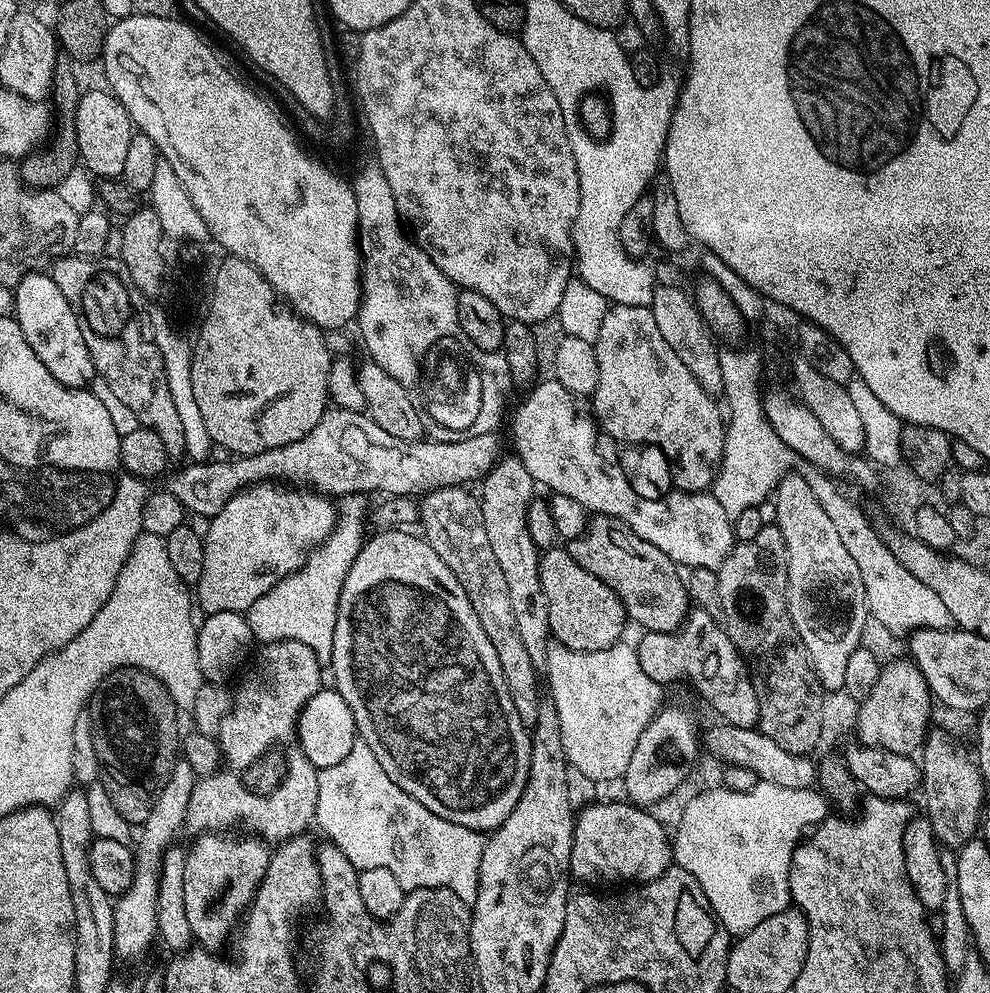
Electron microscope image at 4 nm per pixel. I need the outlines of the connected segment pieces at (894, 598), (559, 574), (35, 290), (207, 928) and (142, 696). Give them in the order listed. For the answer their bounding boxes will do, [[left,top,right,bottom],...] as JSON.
[[798,463,953,634],[539,546,626,652],[14,270,96,388],[182,832,270,950],[86,668,182,826]]

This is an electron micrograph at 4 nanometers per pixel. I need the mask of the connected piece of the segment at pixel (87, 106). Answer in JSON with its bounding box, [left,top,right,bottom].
[76,91,134,178]

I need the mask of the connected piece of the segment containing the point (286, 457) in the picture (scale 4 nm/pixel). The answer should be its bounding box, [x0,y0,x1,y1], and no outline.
[166,406,502,518]

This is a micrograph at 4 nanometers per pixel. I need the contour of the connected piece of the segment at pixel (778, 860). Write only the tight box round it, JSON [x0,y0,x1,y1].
[671,784,830,938]

